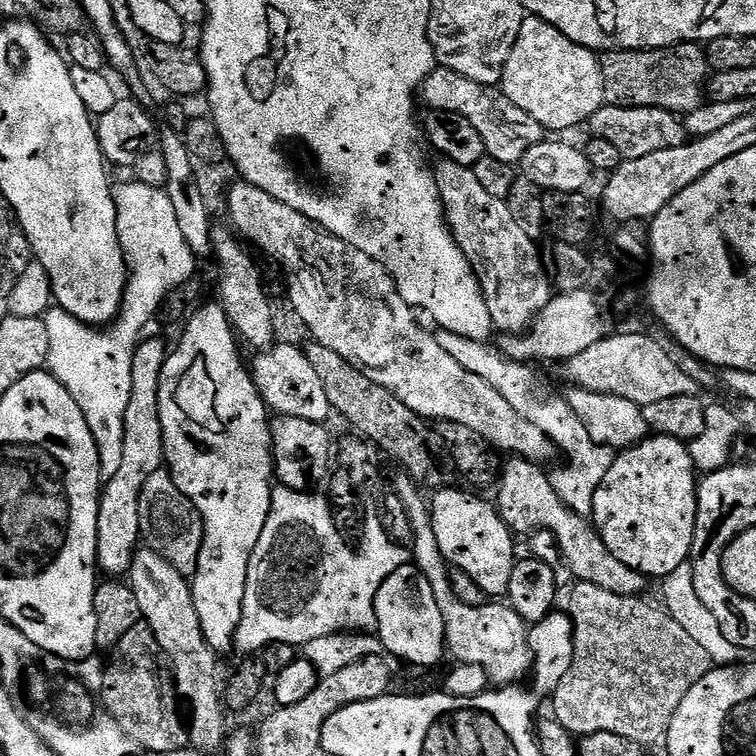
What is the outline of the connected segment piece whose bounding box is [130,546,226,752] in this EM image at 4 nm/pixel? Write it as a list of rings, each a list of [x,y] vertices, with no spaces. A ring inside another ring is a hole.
[[[147,546],[141,547],[135,553],[130,571],[130,583],[134,590],[134,598],[138,598],[140,615],[143,623],[150,626],[150,630],[156,639],[163,659],[170,669],[170,680],[176,689],[177,697],[188,703],[192,711],[192,724],[190,720],[190,744],[194,749],[201,748],[204,752],[216,752],[225,747],[224,740],[224,716],[226,709],[222,703],[222,684],[216,681],[217,653],[212,651],[206,638],[202,634],[202,622],[198,622],[198,610],[194,610],[194,598],[192,597],[192,585],[189,577],[178,574],[174,566],[170,566],[157,552],[152,552]]]

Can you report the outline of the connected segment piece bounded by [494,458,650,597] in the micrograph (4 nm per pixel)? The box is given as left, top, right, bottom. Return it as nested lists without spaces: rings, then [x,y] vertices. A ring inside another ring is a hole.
[[[508,458],[505,461],[504,469],[499,469],[498,472],[500,489],[496,492],[494,507],[513,533],[549,531],[556,536],[562,564],[579,583],[602,586],[602,590],[610,590],[610,594],[638,597],[645,595],[644,591],[650,584],[649,577],[643,576],[638,568],[618,562],[618,558],[610,554],[595,527],[585,517],[569,510],[562,498],[558,498],[549,475],[541,465],[519,458]]]

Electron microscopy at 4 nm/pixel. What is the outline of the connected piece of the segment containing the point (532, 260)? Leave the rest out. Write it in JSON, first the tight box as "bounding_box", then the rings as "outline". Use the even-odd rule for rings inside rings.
{"bounding_box":[435,159,554,334],"outline":[[[441,159],[440,165],[435,165],[436,185],[440,191],[440,201],[444,207],[444,219],[448,221],[448,228],[458,242],[462,254],[472,264],[477,278],[480,279],[480,289],[486,298],[486,306],[490,306],[490,318],[493,329],[504,334],[524,334],[531,329],[536,313],[542,311],[552,300],[554,289],[548,278],[545,261],[540,260],[537,241],[530,238],[514,222],[510,215],[507,200],[499,200],[489,195],[488,191],[478,182],[474,168],[458,166],[458,162]]]}

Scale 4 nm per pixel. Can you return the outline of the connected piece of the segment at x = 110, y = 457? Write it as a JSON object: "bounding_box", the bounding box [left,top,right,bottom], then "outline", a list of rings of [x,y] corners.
{"bounding_box":[43,182,198,482],"outline":[[[129,182],[117,187],[114,195],[118,238],[128,264],[128,285],[124,288],[120,313],[103,330],[83,324],[58,306],[49,308],[43,317],[50,338],[47,371],[78,402],[78,410],[82,410],[98,446],[100,479],[104,482],[121,469],[123,418],[130,403],[131,367],[135,350],[145,335],[144,327],[157,319],[162,302],[175,288],[193,279],[192,271],[198,263],[186,238],[182,238],[174,210],[161,189]]]}

